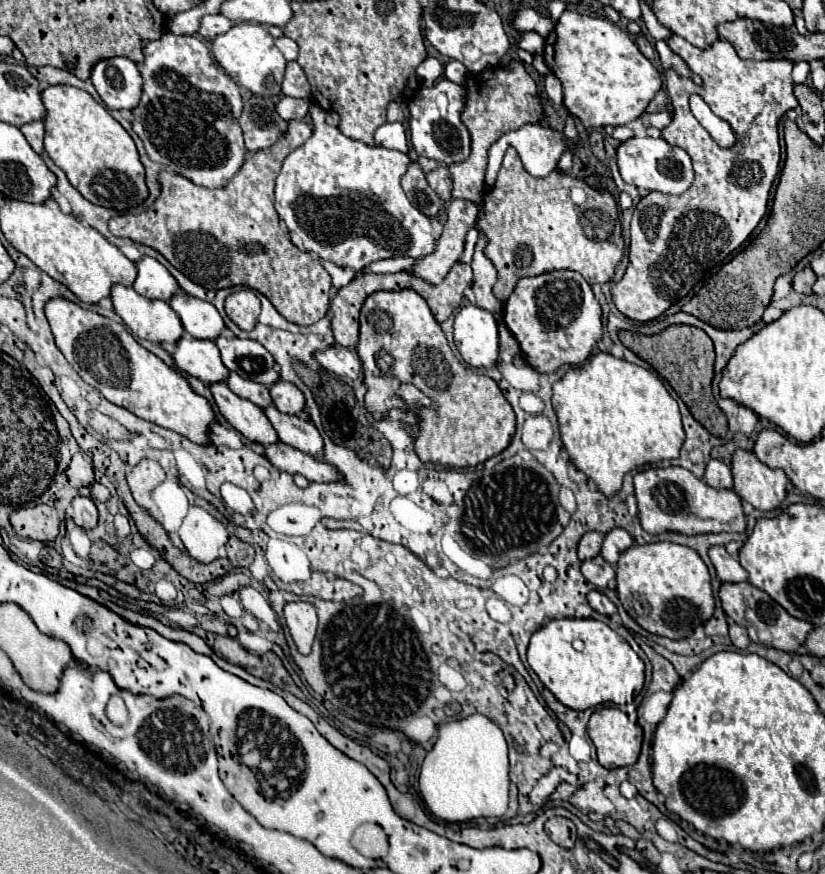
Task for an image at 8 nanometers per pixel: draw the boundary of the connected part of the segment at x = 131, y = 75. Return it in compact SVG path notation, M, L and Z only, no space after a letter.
M112 57L96 63L92 69L92 83L104 105L112 111L136 109L142 95L138 67L126 57Z

